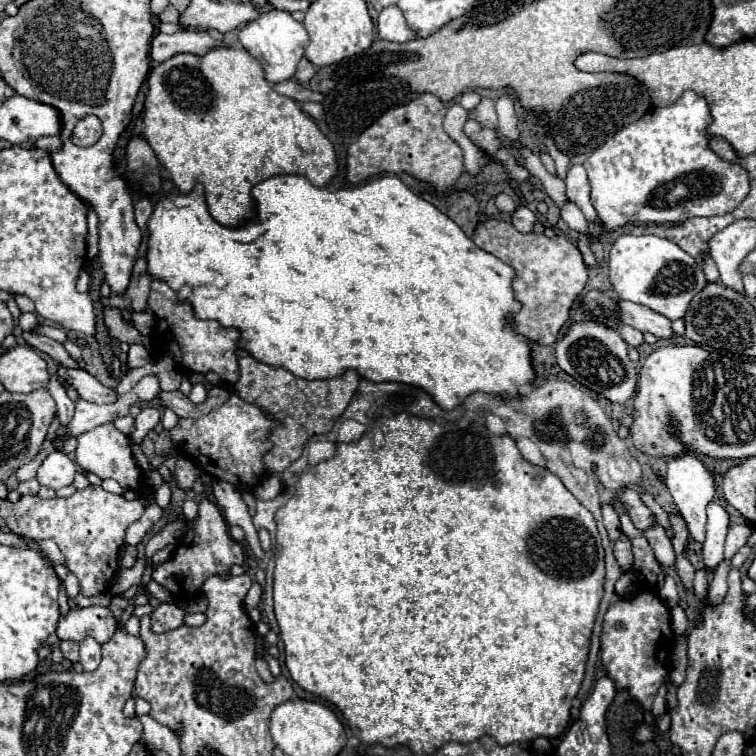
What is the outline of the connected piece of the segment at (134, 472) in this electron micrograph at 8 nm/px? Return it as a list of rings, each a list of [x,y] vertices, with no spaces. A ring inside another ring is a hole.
[[[111,422],[101,424],[101,426],[81,434],[77,442],[79,444],[77,444],[77,450],[75,450],[75,460],[85,472],[93,472],[99,478],[113,478],[121,484],[123,490],[135,490],[141,498],[151,492],[151,486],[143,478],[143,470],[137,466],[135,458],[133,458],[127,436],[123,432],[119,432]]]

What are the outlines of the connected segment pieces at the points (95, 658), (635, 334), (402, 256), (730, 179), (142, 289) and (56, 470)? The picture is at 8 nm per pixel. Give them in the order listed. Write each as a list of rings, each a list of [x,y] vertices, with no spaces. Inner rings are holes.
[[[85,638],[81,642],[81,666],[85,672],[95,672],[101,664],[101,644],[95,638]]]
[[[621,326],[619,328],[619,334],[623,336],[623,340],[631,346],[641,346],[643,344],[643,334],[631,326]]]
[[[281,174],[255,184],[251,196],[255,200],[255,216],[237,228],[221,226],[211,218],[199,182],[195,184],[191,194],[165,196],[155,204],[153,214],[147,222],[149,238],[147,238],[145,258],[147,258],[147,274],[153,280],[161,280],[169,288],[173,288],[177,300],[187,302],[195,318],[211,318],[217,320],[223,328],[239,330],[237,346],[249,352],[255,360],[275,368],[281,366],[305,380],[331,380],[341,376],[343,370],[357,370],[359,376],[371,382],[413,384],[427,390],[443,410],[455,408],[457,404],[463,402],[465,396],[477,390],[489,394],[511,394],[517,398],[519,396],[517,386],[533,382],[535,372],[531,368],[529,342],[525,342],[525,338],[515,334],[513,328],[505,322],[507,312],[515,314],[521,308],[521,304],[513,298],[511,290],[511,280],[515,274],[513,268],[495,258],[493,254],[487,254],[481,248],[477,248],[473,240],[469,240],[451,218],[447,218],[433,204],[425,202],[421,196],[413,194],[397,176],[379,176],[361,186],[341,188],[331,192],[327,188],[313,186],[305,176]]]
[[[689,90],[673,106],[649,110],[587,156],[583,166],[591,182],[591,202],[603,232],[613,232],[625,224],[681,224],[695,216],[721,216],[741,204],[749,192],[749,176],[739,164],[725,162],[707,148],[707,124],[709,106],[705,98]]]
[[[141,258],[141,260],[135,262],[131,282],[125,290],[125,296],[131,300],[131,308],[135,312],[145,312],[147,310],[149,286],[151,286],[151,278],[145,274],[145,258]]]
[[[51,452],[45,462],[41,464],[39,472],[37,472],[37,480],[41,486],[59,490],[63,486],[73,484],[73,476],[77,472],[75,462],[63,454],[63,452]]]

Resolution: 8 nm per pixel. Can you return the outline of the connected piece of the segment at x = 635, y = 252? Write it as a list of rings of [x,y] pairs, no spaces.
[[[633,234],[619,236],[611,246],[609,280],[619,300],[643,304],[653,312],[667,316],[669,320],[683,318],[693,296],[707,286],[703,268],[699,268],[699,264],[677,244],[657,236],[633,236]]]

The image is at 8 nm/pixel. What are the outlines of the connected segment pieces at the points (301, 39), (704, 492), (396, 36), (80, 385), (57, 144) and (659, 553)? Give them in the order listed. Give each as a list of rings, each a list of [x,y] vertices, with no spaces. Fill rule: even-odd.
[[[271,10],[267,14],[261,14],[253,22],[245,24],[245,28],[239,32],[239,42],[243,44],[243,48],[249,54],[253,54],[263,64],[265,78],[271,84],[275,84],[275,82],[283,82],[283,80],[293,78],[293,74],[297,70],[297,64],[303,58],[303,50],[309,42],[309,36],[307,36],[303,24],[293,20],[289,12]]]
[[[685,454],[679,458],[671,458],[667,462],[667,478],[665,484],[673,496],[673,502],[677,504],[683,520],[687,522],[689,534],[695,542],[703,542],[705,540],[705,506],[711,502],[713,494],[715,494],[715,486],[713,486],[713,474],[707,470],[707,466],[701,462],[701,458],[697,458],[695,454]]]
[[[387,6],[379,12],[377,18],[377,30],[381,40],[391,40],[391,42],[409,42],[417,38],[417,32],[411,30],[397,6]]]
[[[59,364],[57,368],[57,376],[61,380],[65,380],[67,384],[71,384],[79,396],[87,402],[95,402],[95,404],[111,404],[115,402],[117,394],[115,390],[103,386],[99,380],[95,380],[89,372],[85,372],[83,368],[69,368],[69,366],[63,366]]]
[[[41,136],[35,140],[35,146],[45,152],[55,152],[61,148],[61,140],[57,136]]]
[[[653,518],[653,524],[643,530],[643,536],[647,538],[649,546],[653,548],[653,554],[655,558],[663,564],[663,566],[673,566],[675,564],[675,552],[673,552],[673,546],[665,534],[665,528]]]

